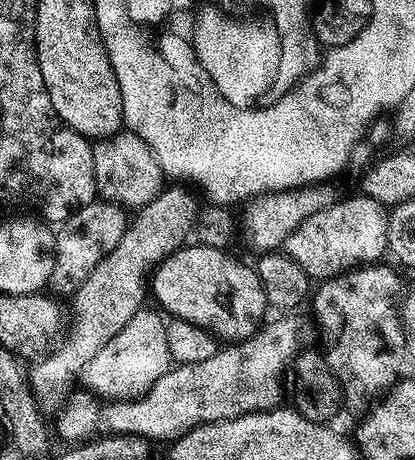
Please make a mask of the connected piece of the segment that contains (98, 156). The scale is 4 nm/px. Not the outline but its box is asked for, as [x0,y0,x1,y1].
[92,129,166,209]

